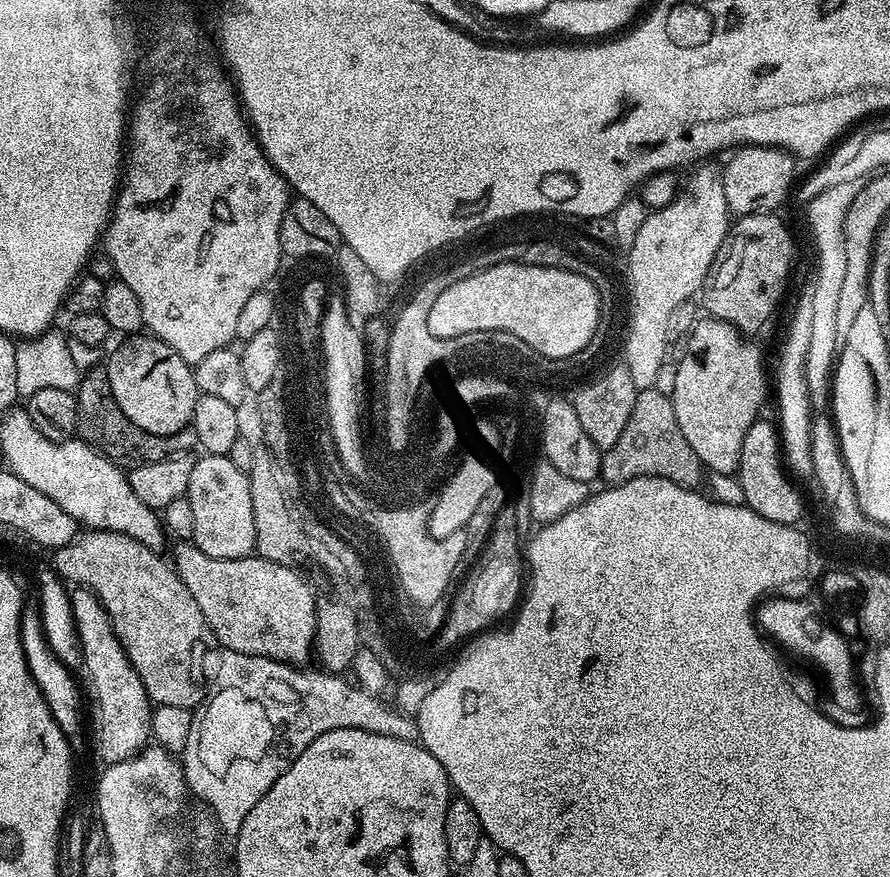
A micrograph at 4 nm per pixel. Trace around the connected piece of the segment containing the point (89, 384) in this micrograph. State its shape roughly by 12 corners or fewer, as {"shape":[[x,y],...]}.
{"shape":[[108,373],[80,377],[76,432],[110,460],[135,466],[192,452],[198,430],[169,436],[134,426]]}

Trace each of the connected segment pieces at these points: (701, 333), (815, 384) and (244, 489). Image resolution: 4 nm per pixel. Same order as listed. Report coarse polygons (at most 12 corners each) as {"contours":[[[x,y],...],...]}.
{"contours":[[[697,319],[679,357],[678,430],[708,472],[739,469],[770,396],[764,356]],[[862,182],[806,204],[816,243],[806,390],[816,436],[832,436],[846,274],[846,210]],[[229,455],[190,470],[191,543],[241,560],[256,547],[248,473]]]}

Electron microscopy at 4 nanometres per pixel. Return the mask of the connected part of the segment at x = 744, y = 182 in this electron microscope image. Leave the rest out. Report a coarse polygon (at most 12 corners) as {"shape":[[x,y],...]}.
{"shape":[[745,144],[720,181],[733,217],[775,213],[797,157]]}

